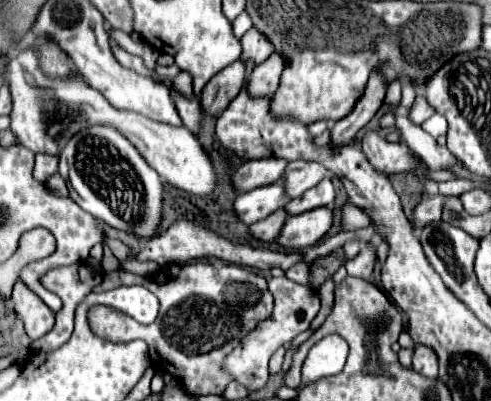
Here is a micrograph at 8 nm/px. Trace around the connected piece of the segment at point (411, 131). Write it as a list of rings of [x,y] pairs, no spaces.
[[[395,115],[395,127],[401,131],[404,143],[429,165],[429,169],[443,169],[443,165],[457,163],[447,147],[441,147],[421,127],[413,125],[405,115]]]

